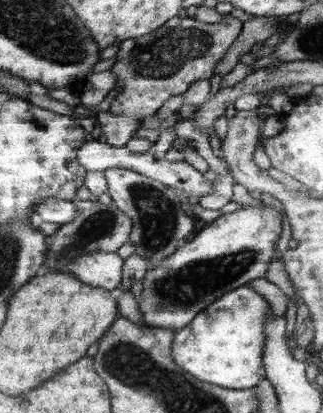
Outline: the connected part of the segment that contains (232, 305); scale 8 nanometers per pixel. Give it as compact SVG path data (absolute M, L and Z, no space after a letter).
M242 286L200 312L190 326L175 332L172 356L192 376L230 390L250 390L267 377L264 353L268 342L270 304L254 288Z

